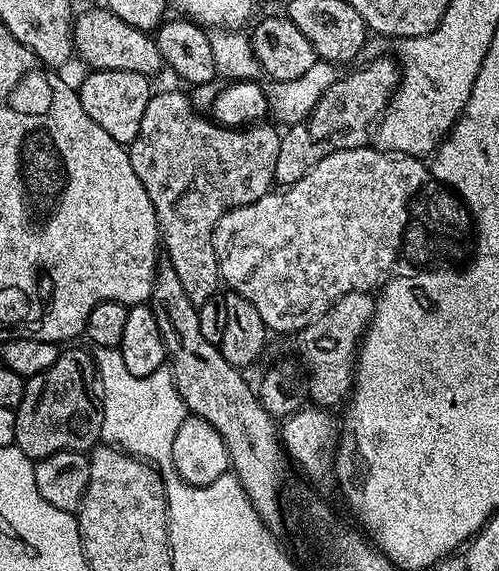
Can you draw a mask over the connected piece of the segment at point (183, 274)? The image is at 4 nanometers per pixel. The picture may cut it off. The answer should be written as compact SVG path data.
M155 92L148 107L144 107L140 131L136 131L136 139L128 147L132 171L136 171L136 179L144 183L144 191L148 191L148 199L152 199L152 207L156 211L161 248L165 256L170 258L172 267L176 267L176 275L180 275L180 283L184 283L188 299L192 299L192 303L197 306L203 305L220 289L218 260L214 250L215 225L227 209L247 205L271 192L275 184L276 155L280 155L282 142L279 130L274 130L267 123L226 128L206 117L205 121L202 117L205 116L195 112L194 104L185 92Z

